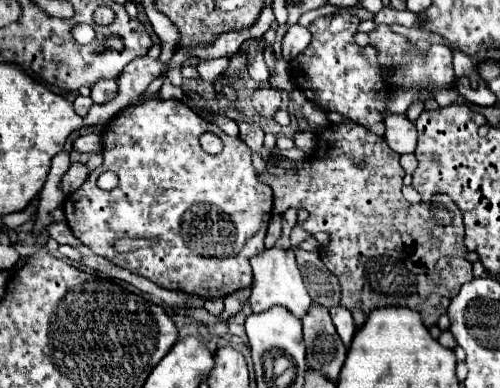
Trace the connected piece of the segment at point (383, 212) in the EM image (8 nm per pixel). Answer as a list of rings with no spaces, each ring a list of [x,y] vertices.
[[[344,119],[344,123],[340,125],[328,125],[324,131],[320,131],[316,135],[318,139],[318,145],[316,145],[316,151],[306,157],[304,161],[294,161],[294,169],[282,169],[276,165],[278,157],[276,155],[268,155],[264,161],[266,161],[266,173],[260,173],[260,181],[270,185],[272,191],[274,191],[274,213],[282,215],[284,211],[288,209],[306,209],[308,211],[308,219],[302,223],[302,229],[304,231],[326,231],[330,235],[330,243],[326,247],[320,249],[320,259],[324,261],[324,265],[338,277],[340,281],[340,305],[350,309],[352,311],[352,317],[354,317],[354,323],[356,327],[362,327],[362,323],[366,321],[366,317],[370,315],[372,309],[378,309],[378,307],[390,307],[390,305],[398,305],[398,307],[410,307],[410,309],[416,309],[416,311],[424,311],[428,307],[428,301],[432,295],[438,295],[438,301],[446,301],[446,305],[450,303],[450,299],[460,291],[460,287],[468,281],[472,281],[472,263],[468,263],[464,259],[464,253],[466,253],[466,247],[464,247],[464,221],[462,221],[462,213],[458,211],[458,205],[448,197],[448,195],[442,195],[438,193],[436,197],[436,203],[448,207],[454,215],[454,225],[450,227],[438,227],[434,225],[434,219],[430,215],[430,207],[426,203],[418,203],[418,205],[412,205],[408,203],[404,197],[402,197],[402,177],[404,177],[404,169],[400,167],[400,155],[394,153],[386,143],[384,143],[384,137],[380,135],[374,135],[372,131],[368,131],[366,127],[350,121],[350,119]]]

